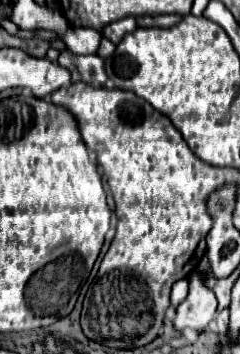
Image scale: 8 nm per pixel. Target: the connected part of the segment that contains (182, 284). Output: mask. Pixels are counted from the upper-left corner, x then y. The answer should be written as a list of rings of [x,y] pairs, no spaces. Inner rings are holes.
[[[180,279],[174,283],[174,289],[172,289],[172,305],[178,307],[188,295],[188,279]]]

